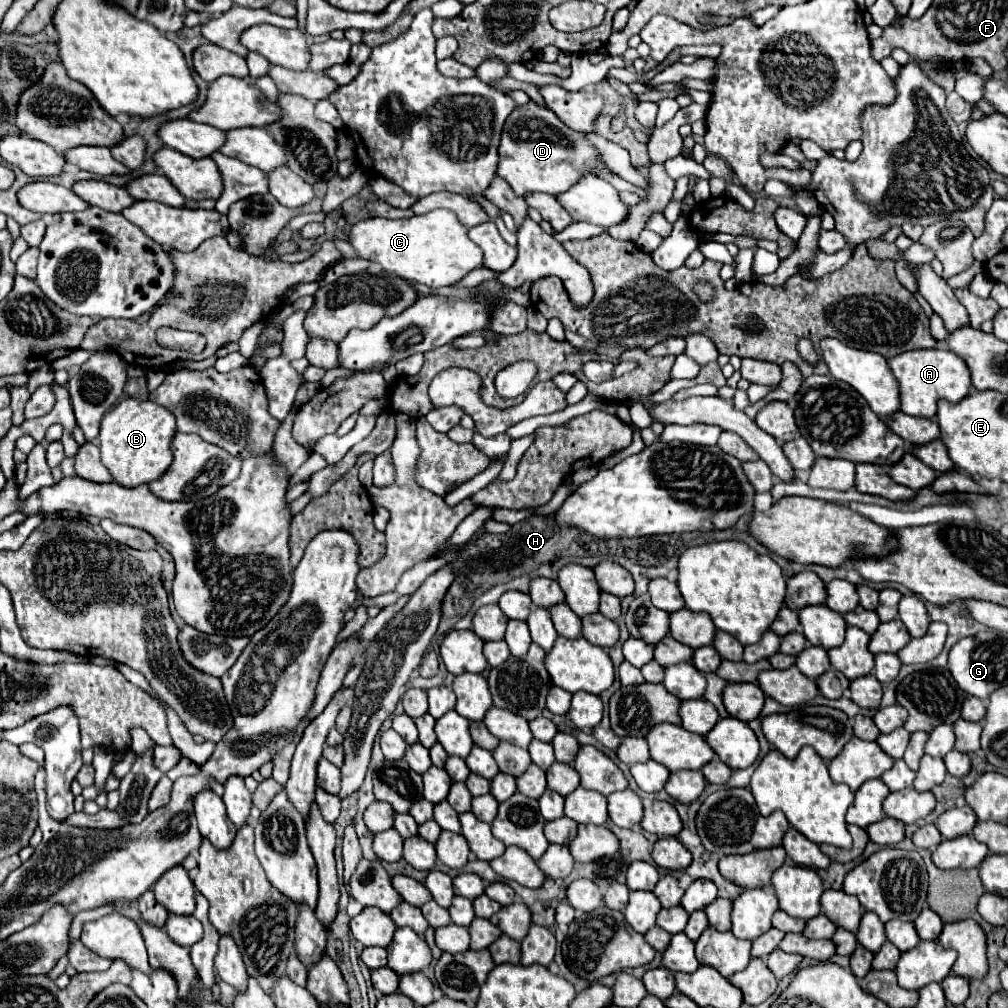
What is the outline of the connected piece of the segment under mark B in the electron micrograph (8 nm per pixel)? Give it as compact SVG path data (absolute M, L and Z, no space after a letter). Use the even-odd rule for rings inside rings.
M125 398L101 420L99 448L105 468L113 480L125 488L135 488L157 480L173 462L171 440L175 436L175 416L151 400Z

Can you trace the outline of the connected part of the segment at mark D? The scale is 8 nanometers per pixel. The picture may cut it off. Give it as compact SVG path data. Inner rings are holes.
M533 100L525 106L517 106L505 122L497 174L519 196L527 196L531 192L559 196L561 192L567 192L581 176L595 174L599 166L603 166L599 162L599 152L587 136L573 132L549 108L539 106ZM567 142L571 142L571 146L565 146Z

